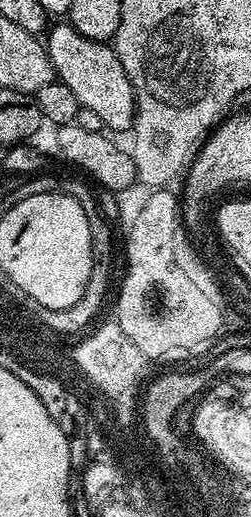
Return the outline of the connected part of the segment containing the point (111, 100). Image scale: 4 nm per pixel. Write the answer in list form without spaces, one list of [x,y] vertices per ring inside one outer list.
[[[53,24],[48,27],[43,45],[49,53],[56,81],[71,88],[79,106],[96,112],[99,120],[103,120],[106,131],[128,131],[132,127],[137,108],[137,102],[133,98],[133,85],[131,80],[127,80],[127,72],[123,72],[123,64],[119,64],[119,56],[109,42],[87,40],[87,36],[75,32],[71,25]]]

